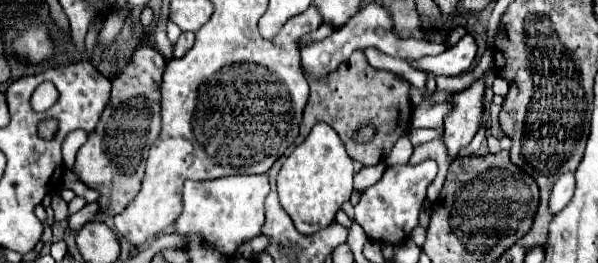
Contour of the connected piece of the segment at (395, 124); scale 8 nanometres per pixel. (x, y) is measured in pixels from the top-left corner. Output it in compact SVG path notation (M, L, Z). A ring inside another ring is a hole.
M364 51L352 53L352 57L344 65L340 65L340 69L336 69L336 73L328 77L328 81L316 81L314 89L316 89L314 109L318 115L312 115L312 93L310 93L310 101L304 107L304 121L300 125L300 135L296 137L296 145L300 145L308 137L310 129L316 123L328 123L340 135L346 153L354 161L360 161L362 165L378 165L390 155L394 143L410 131L410 119L412 119L410 83L392 71L374 69L368 63ZM394 97L396 97L396 115L394 115ZM360 125L372 125L376 129L376 139L364 145L354 143L352 133Z

